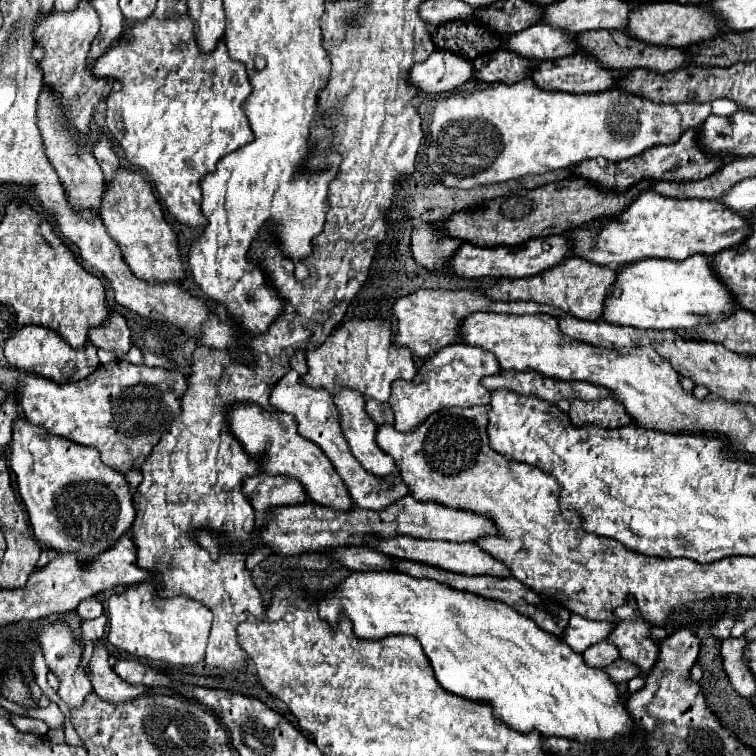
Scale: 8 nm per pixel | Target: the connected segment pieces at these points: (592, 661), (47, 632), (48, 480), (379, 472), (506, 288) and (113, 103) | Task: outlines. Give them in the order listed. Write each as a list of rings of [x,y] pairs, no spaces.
[[[599,642],[599,644],[595,644],[583,652],[583,660],[591,668],[605,668],[607,664],[611,664],[617,658],[619,658],[619,652],[609,642]]]
[[[53,622],[45,626],[39,634],[39,642],[43,646],[43,656],[49,670],[61,678],[57,694],[69,708],[81,708],[85,696],[93,690],[85,670],[79,668],[83,646],[75,640],[65,622]]]
[[[17,416],[13,424],[9,466],[17,476],[17,490],[29,512],[29,522],[37,542],[59,554],[79,556],[81,564],[87,564],[101,552],[111,550],[135,520],[133,496],[121,472],[107,468],[95,448],[83,448],[81,444],[63,440],[63,436],[51,436],[43,426],[35,426],[25,420],[25,416]]]
[[[343,390],[341,394],[333,396],[343,434],[349,442],[349,448],[353,456],[359,460],[359,464],[377,478],[389,478],[399,476],[399,468],[395,468],[395,460],[387,456],[375,442],[377,426],[365,412],[365,398],[359,396],[359,392]]]
[[[567,256],[557,266],[551,266],[535,276],[517,278],[517,280],[509,280],[509,278],[495,280],[495,284],[485,290],[485,296],[495,302],[531,300],[531,302],[539,302],[539,304],[551,304],[579,320],[599,320],[601,312],[603,312],[603,300],[607,296],[607,288],[613,284],[613,280],[615,280],[613,268],[591,264],[577,256]]]
[[[183,14],[167,20],[149,16],[147,20],[135,22],[129,30],[121,32],[119,40],[95,62],[93,72],[95,76],[123,80],[123,88],[107,96],[105,126],[125,150],[127,160],[149,174],[167,212],[177,222],[187,226],[205,226],[205,218],[201,214],[201,176],[213,172],[217,160],[225,154],[253,142],[253,130],[243,108],[251,94],[245,64],[229,56],[223,40],[217,42],[215,50],[203,52],[195,40],[191,16]]]

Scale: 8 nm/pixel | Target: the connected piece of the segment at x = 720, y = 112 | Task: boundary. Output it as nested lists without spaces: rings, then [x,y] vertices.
[[[713,100],[711,104],[713,104],[713,114],[717,116],[733,116],[739,110],[739,106],[733,100]]]

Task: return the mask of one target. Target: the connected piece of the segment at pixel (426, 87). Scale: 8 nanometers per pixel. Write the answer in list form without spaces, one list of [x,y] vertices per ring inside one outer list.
[[[435,50],[425,62],[417,62],[409,70],[409,84],[427,94],[439,94],[457,88],[471,78],[471,62],[457,54]]]

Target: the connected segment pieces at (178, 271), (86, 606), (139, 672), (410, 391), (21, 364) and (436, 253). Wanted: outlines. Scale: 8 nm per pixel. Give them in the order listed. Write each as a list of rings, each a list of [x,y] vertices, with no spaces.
[[[117,168],[115,180],[105,184],[101,206],[99,206],[99,218],[103,220],[107,234],[117,242],[121,248],[125,264],[135,272],[135,276],[149,280],[149,282],[181,282],[185,278],[185,268],[179,256],[177,236],[171,228],[171,224],[163,216],[163,208],[159,200],[153,194],[151,184],[145,180],[143,172],[129,170],[129,168]]]
[[[87,598],[77,606],[77,614],[81,620],[91,620],[103,614],[103,604],[97,598]]]
[[[121,659],[115,665],[115,673],[130,684],[141,684],[145,670],[147,670],[147,664],[141,664],[139,660]]]
[[[461,342],[441,348],[417,370],[417,376],[411,382],[395,380],[389,400],[395,414],[395,430],[413,432],[431,412],[439,412],[443,408],[489,404],[491,392],[481,386],[481,378],[495,376],[497,372],[499,364],[491,352]]]
[[[25,326],[13,338],[9,338],[5,342],[5,358],[17,370],[39,374],[39,376],[45,376],[55,382],[83,380],[99,366],[97,348],[91,342],[87,342],[87,346],[83,350],[75,350],[67,342],[63,342],[55,330],[49,330],[43,326]]]
[[[433,224],[413,228],[411,236],[413,258],[431,272],[441,274],[441,268],[447,266],[447,258],[457,250],[459,244],[461,240],[439,234],[437,228],[433,228]]]

